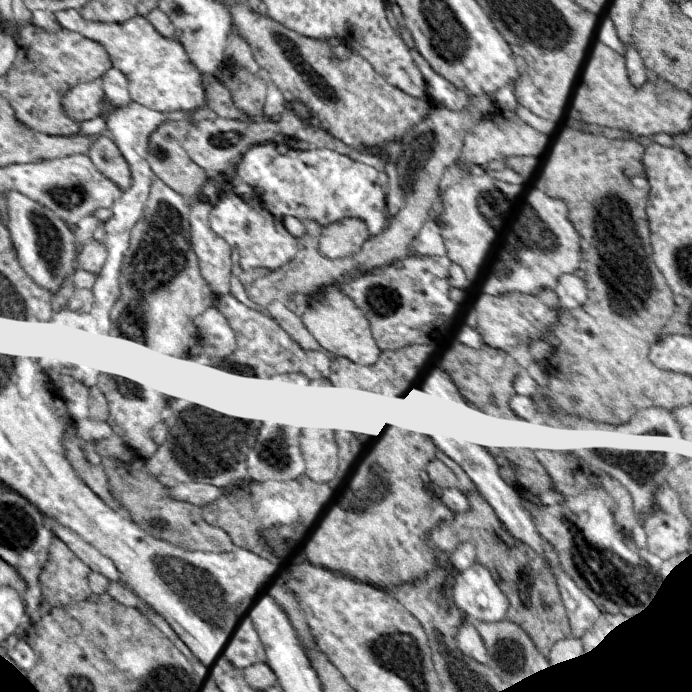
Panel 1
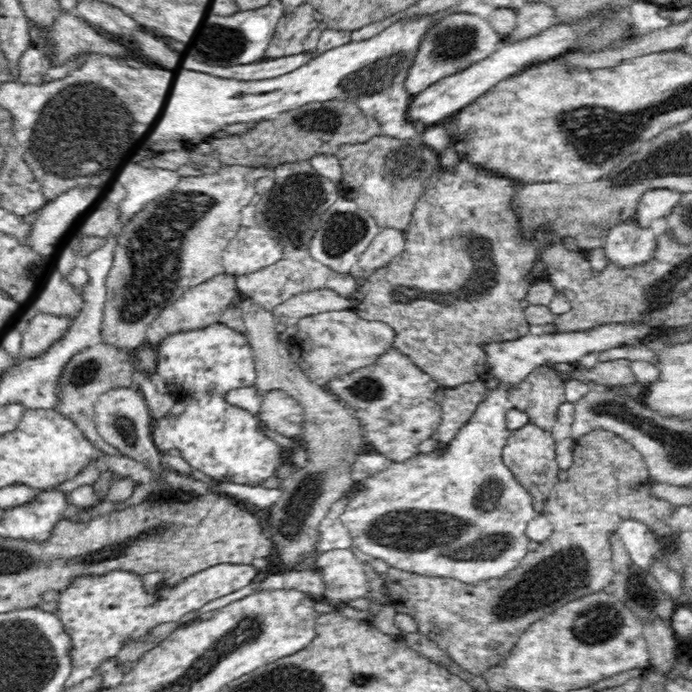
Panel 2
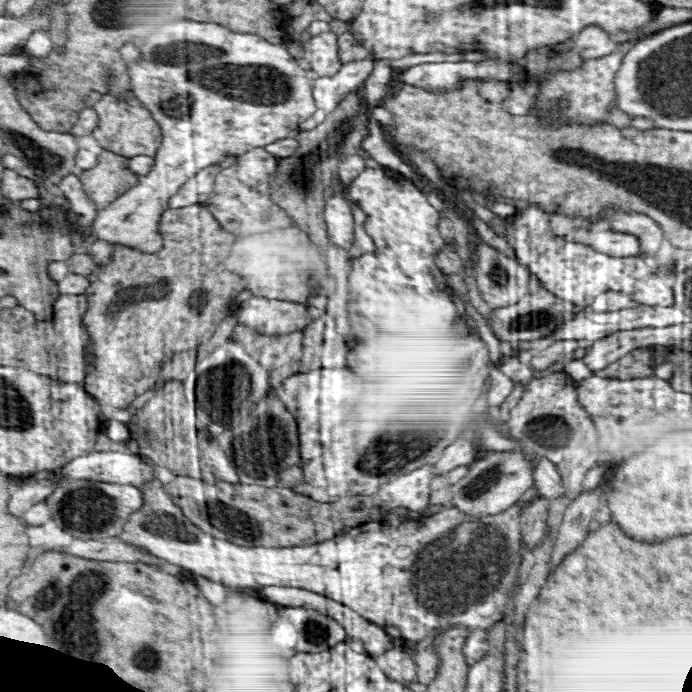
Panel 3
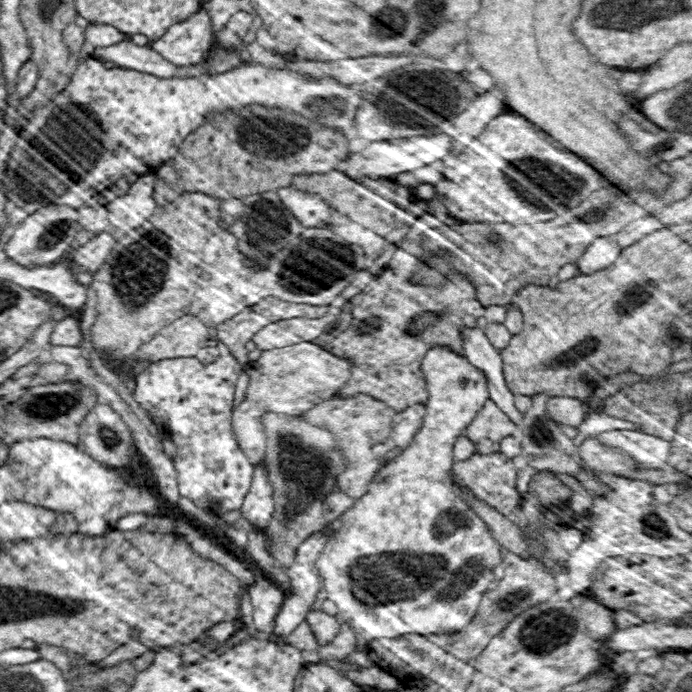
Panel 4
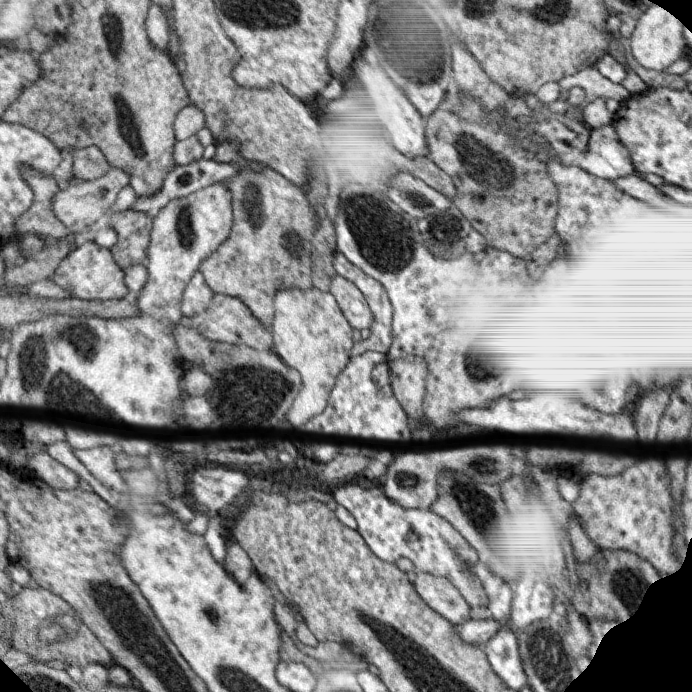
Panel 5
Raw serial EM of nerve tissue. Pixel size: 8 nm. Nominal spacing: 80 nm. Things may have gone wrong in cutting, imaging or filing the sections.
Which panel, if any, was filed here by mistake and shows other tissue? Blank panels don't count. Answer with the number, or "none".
none

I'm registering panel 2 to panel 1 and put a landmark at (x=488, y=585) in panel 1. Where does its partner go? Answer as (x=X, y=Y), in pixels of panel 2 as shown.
(x=634, y=261)

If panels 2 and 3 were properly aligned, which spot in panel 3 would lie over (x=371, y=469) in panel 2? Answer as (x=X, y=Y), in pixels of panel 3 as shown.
(x=283, y=146)

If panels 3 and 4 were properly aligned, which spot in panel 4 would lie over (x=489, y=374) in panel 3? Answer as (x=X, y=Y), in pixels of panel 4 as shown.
(x=86, y=340)

